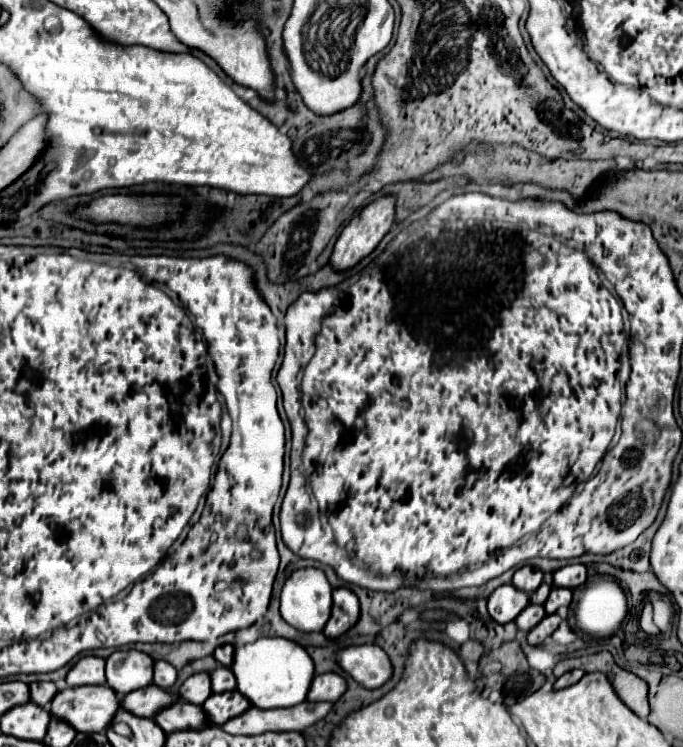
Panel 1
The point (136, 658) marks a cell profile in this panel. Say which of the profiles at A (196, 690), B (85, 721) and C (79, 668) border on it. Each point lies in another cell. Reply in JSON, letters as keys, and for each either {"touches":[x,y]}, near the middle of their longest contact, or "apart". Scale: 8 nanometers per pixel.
{"A":"apart","B":{"touches":[112,690]},"C":{"touches":[105,671]}}

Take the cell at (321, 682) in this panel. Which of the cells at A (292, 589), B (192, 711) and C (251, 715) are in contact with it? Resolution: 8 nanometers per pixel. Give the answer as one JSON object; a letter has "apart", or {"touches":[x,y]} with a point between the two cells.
{"A":"apart","B":"apart","C":{"touches":[318,701]}}

